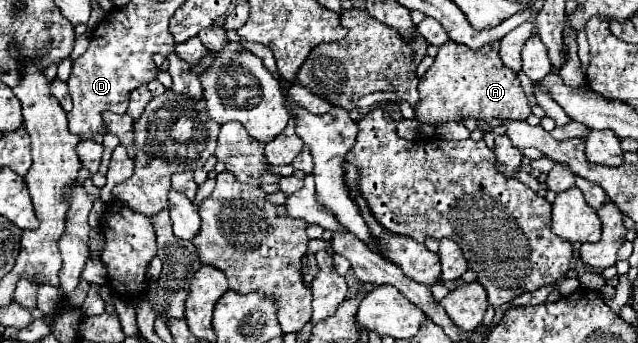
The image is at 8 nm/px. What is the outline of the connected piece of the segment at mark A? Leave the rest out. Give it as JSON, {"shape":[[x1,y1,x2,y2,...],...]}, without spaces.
{"shape":[[448,41,440,47,432,67,424,73,420,81,420,101,414,107,416,119,428,125,440,125,444,121,460,121,462,117,472,119,516,119,524,121,532,109,528,99,516,79,516,73,510,71,498,55,500,41,488,43,478,51,470,51,460,43]]}

